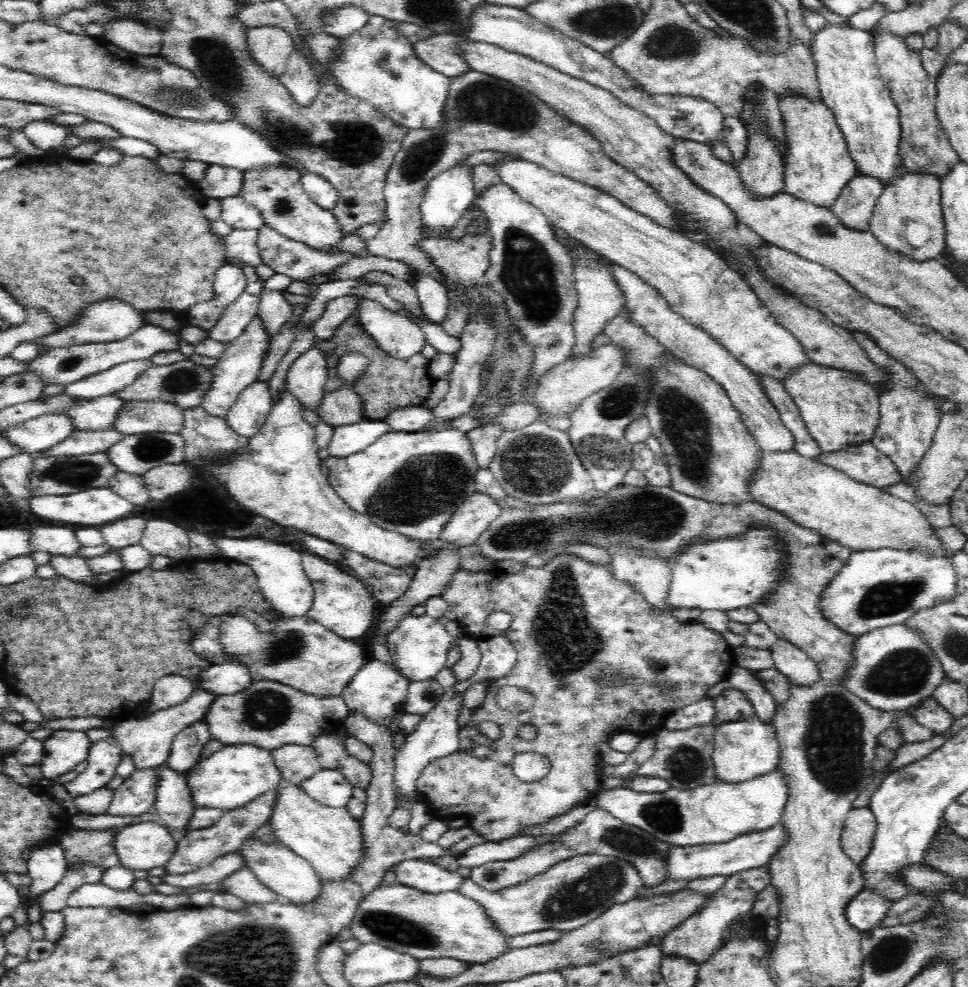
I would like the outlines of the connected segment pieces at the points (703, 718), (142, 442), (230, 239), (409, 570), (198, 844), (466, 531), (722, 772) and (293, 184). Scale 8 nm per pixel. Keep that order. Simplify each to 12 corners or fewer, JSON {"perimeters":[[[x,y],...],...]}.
{"perimeters":[[[716,691],[665,717],[661,727],[682,731],[711,724]],[[180,433],[122,437],[107,450],[119,471],[143,476],[185,462]],[[258,230],[226,236],[226,263],[256,269],[262,264]],[[343,547],[350,568],[375,600],[397,601],[415,564],[396,568]],[[274,788],[225,811],[210,828],[188,831],[166,863],[194,872],[237,852],[269,822]],[[476,492],[456,509],[439,539],[473,544],[503,507]],[[758,716],[714,728],[715,778],[740,784],[774,771],[776,727]],[[302,171],[243,173],[241,195],[265,225],[315,250],[344,233],[307,195]]]}

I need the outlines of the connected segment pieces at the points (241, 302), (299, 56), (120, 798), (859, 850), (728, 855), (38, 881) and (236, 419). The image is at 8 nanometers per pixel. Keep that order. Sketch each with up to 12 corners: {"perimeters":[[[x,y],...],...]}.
{"perimeters":[[[240,294],[209,330],[212,341],[236,340],[257,314],[260,295]],[[300,49],[279,77],[298,104],[316,98],[320,81]],[[137,769],[114,790],[105,814],[154,811],[156,769]],[[870,807],[847,812],[841,845],[858,865],[872,850]],[[783,824],[725,843],[676,846],[668,880],[727,877],[767,866]],[[59,844],[34,847],[27,867],[33,899],[52,890],[67,870]],[[268,382],[240,392],[225,419],[252,438],[272,406]]]}

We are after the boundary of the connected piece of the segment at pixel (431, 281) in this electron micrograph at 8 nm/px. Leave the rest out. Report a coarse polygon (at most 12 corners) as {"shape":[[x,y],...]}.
{"shape":[[419,273],[414,286],[426,318],[441,324],[448,312],[447,288]]}

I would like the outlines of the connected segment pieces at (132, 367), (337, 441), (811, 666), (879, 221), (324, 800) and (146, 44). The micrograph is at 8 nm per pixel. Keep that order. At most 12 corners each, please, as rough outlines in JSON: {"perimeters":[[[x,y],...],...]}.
{"perimeters":[[[150,359],[122,363],[67,384],[75,400],[114,395],[134,382]],[[386,421],[334,427],[326,454],[362,452],[391,431]],[[778,638],[769,648],[775,668],[792,684],[822,679],[816,661]],[[906,170],[869,230],[888,251],[940,261],[939,177]],[[320,770],[301,787],[332,808],[346,807],[353,791],[346,777]],[[133,20],[104,23],[102,39],[159,55],[162,33]]]}

